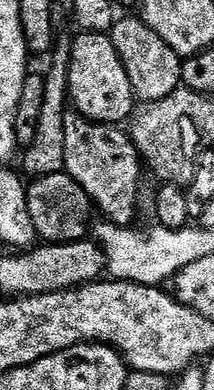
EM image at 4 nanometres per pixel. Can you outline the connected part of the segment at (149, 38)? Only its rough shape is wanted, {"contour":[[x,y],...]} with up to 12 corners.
{"contour":[[143,17],[110,37],[133,95],[153,104],[181,89],[182,59]]}

